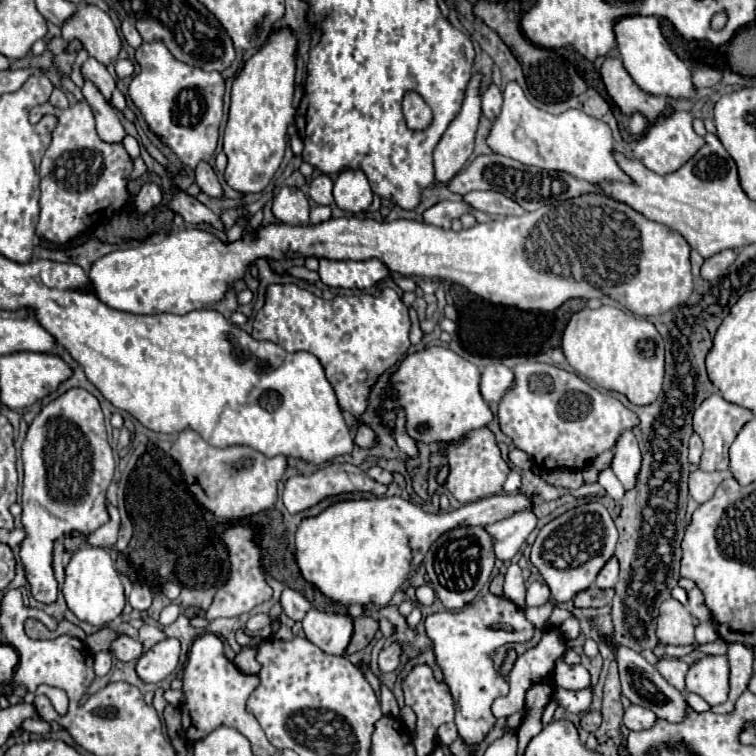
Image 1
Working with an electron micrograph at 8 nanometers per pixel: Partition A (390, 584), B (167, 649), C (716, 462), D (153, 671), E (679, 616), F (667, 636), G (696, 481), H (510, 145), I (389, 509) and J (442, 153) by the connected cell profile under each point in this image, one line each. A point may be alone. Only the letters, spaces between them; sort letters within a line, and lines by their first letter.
A I
B D
C
E F
G
H
J

